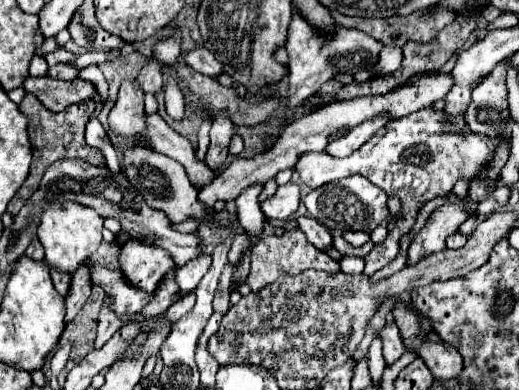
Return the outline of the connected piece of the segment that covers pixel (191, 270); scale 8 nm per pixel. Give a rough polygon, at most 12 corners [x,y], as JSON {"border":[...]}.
{"border":[[210,254],[194,258],[176,270],[176,284],[184,294],[194,292],[206,270]]}

